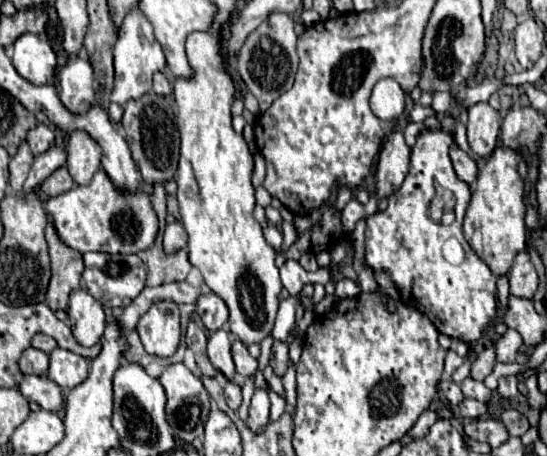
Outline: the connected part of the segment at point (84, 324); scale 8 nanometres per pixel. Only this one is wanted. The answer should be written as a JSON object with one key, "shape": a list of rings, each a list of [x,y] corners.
{"shape":[[[76,289],[70,293],[68,303],[68,319],[72,325],[72,333],[80,345],[94,345],[100,341],[104,327],[106,327],[106,315],[100,305],[86,289]]]}

